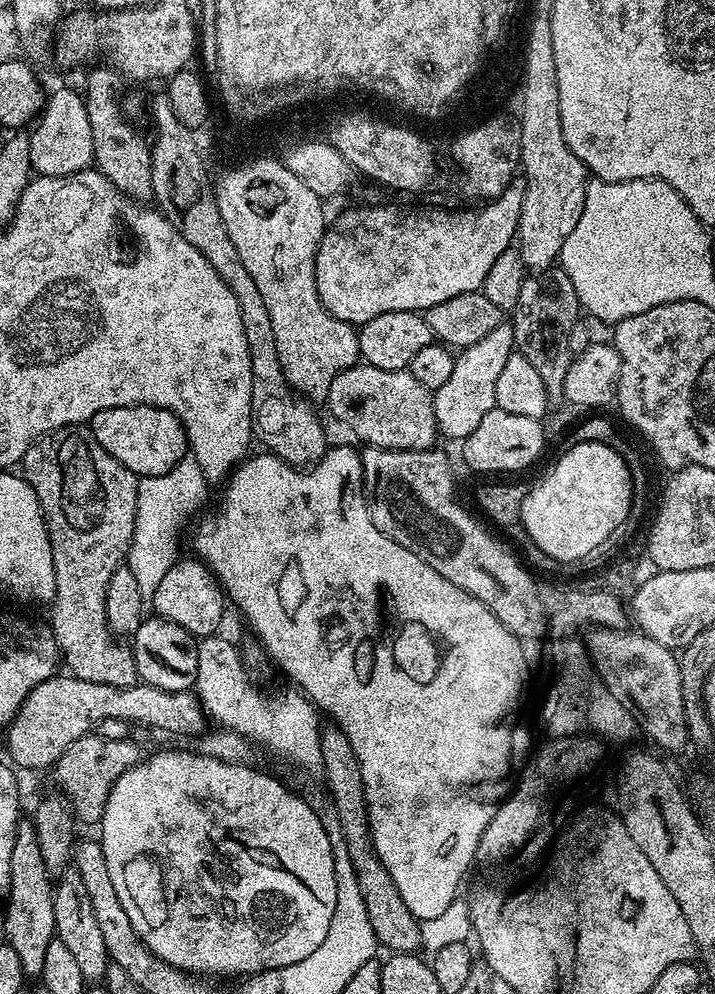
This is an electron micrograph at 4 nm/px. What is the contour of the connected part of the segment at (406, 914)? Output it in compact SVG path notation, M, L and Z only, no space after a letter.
M325 727L320 734L321 762L324 780L328 783L328 792L332 795L331 807L335 808L341 819L342 834L345 835L346 847L349 850L350 862L354 862L354 874L358 878L358 886L362 890L362 902L366 902L366 914L370 914L370 926L374 926L377 945L384 944L389 953L419 953L421 921L410 914L410 906L402 902L402 894L398 894L398 886L394 886L394 878L382 866L378 854L372 848L368 835L368 811L366 796L362 786L362 770L358 770L358 758L354 758L354 746L346 738L341 728Z

